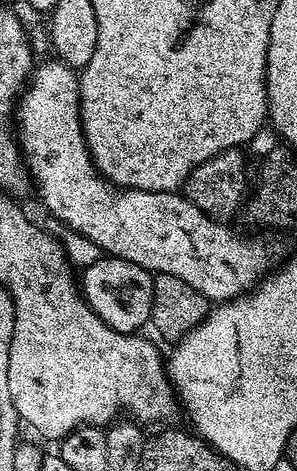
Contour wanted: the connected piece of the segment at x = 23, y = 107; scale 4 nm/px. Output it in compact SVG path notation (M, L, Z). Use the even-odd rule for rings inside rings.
M50 61L45 63L44 66L39 64L34 67L33 73L17 102L17 126L18 129L19 126L23 129L23 138L21 134L21 153L27 167L27 173L31 176L31 181L37 194L39 190L39 198L43 201L44 208L57 221L64 222L69 229L76 230L81 237L88 238L95 246L100 246L103 249L100 251L106 252L110 257L129 260L129 264L137 264L141 268L145 268L155 274L177 276L177 280L185 280L185 284L189 284L189 288L197 288L197 292L201 292L201 296L205 296L208 303L222 304L224 302L232 302L234 298L241 298L244 294L254 290L264 275L272 269L270 248L259 238L242 238L237 231L230 230L227 227L230 225L210 218L205 212L201 212L201 208L194 206L182 193L172 192L166 194L165 192L145 192L144 190L123 190L122 192L117 192L116 187L112 186L106 178L97 173L91 159L91 153L87 147L87 141L83 135L83 125L81 124L81 116L79 115L79 74L61 61Z

